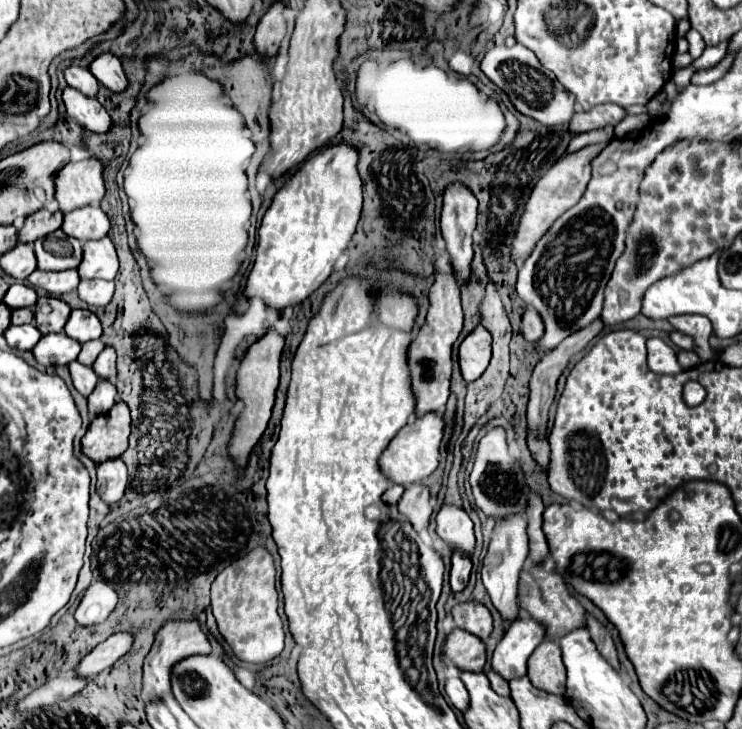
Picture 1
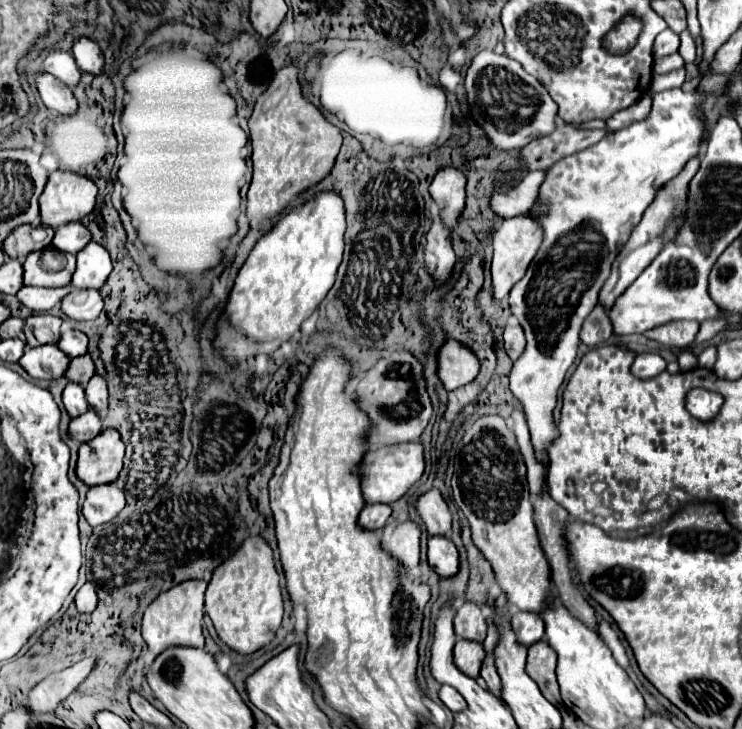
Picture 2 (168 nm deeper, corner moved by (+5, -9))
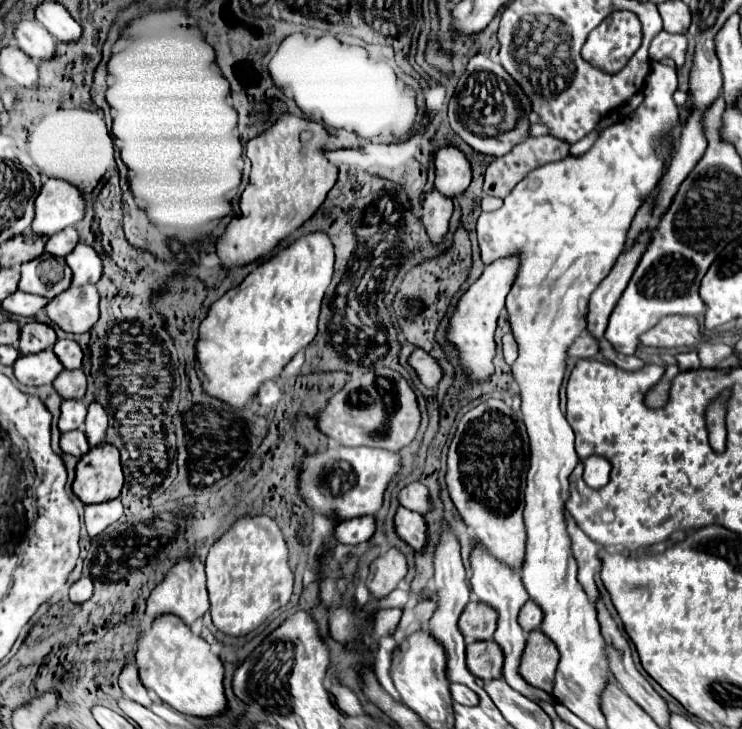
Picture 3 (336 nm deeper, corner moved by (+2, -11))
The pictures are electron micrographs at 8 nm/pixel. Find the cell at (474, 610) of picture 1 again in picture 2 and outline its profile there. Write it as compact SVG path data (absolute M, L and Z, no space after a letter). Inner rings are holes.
M464 602L454 618L454 632L458 638L466 638L466 640L474 640L474 642L484 642L486 638L486 618L480 610L478 604L474 602Z

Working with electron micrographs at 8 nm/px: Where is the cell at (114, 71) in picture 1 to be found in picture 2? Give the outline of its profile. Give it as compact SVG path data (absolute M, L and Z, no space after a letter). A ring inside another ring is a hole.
M86 36L74 38L72 56L74 56L76 64L86 72L100 74L104 70L104 56L100 52L98 42L92 40L92 38L86 38Z

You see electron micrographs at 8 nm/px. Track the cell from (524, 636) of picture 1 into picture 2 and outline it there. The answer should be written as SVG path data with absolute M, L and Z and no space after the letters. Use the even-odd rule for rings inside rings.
M516 612L512 616L512 628L516 630L518 642L524 646L530 646L544 636L544 622L536 612Z

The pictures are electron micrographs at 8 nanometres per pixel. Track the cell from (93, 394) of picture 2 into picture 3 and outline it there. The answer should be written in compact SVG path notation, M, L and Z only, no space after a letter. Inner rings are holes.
M91 402L85 420L85 434L89 444L97 446L99 442L103 442L105 430L107 430L107 412L99 402Z

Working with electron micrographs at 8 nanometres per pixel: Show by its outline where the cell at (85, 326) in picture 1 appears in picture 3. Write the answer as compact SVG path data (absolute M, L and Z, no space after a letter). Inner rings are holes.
M59 340L53 348L53 352L57 354L57 358L61 360L61 364L67 368L67 370L75 370L81 366L81 360L83 360L83 350L81 346L75 342L75 340Z

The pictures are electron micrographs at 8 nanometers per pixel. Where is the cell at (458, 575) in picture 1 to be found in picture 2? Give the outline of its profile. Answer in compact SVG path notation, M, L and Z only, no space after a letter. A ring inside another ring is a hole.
M428 536L428 564L442 578L450 578L458 572L458 550L450 538Z

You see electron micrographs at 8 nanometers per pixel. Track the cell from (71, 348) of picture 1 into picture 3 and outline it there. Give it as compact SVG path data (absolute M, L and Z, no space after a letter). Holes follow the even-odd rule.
M47 350L33 356L19 356L19 360L13 364L13 370L21 384L41 386L41 384L51 384L63 370L63 364L59 364L55 352Z

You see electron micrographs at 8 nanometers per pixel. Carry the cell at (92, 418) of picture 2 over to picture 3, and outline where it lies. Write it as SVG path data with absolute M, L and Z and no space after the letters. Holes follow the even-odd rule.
M71 430L71 432L63 432L61 434L61 450L63 452L69 452L73 456L83 456L87 454L89 450L89 444L87 444L87 436L85 432L81 430Z

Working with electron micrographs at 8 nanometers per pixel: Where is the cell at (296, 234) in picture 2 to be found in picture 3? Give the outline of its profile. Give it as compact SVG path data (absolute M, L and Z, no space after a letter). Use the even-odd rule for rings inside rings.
M327 232L305 234L297 242L281 248L275 256L261 262L247 278L225 296L221 296L201 322L197 340L197 362L205 372L209 384L207 392L233 408L243 408L245 402L259 390L265 380L277 378L287 362L305 348L317 334L317 318L321 300L331 284L335 268L335 252Z

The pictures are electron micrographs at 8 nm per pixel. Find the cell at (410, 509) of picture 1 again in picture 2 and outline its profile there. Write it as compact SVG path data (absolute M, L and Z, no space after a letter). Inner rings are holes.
M396 522L384 526L382 550L400 562L406 570L418 566L420 560L420 530L414 522Z

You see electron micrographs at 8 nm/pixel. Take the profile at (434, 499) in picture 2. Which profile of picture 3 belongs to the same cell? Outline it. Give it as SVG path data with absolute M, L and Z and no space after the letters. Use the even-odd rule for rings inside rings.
M413 482L407 488L403 488L399 494L399 502L401 502L401 506L405 506L413 512L419 512L419 514L429 514L433 510L429 488L423 486L421 482Z

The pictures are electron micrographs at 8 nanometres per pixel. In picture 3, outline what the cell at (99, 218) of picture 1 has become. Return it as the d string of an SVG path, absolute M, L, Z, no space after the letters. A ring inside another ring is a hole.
M71 226L71 228L65 228L65 230L61 230L61 232L57 232L57 234L53 234L49 240L47 240L47 244L45 244L45 250L49 252L49 254L53 254L53 256L67 256L75 246L79 244L79 234L77 234L77 230Z

